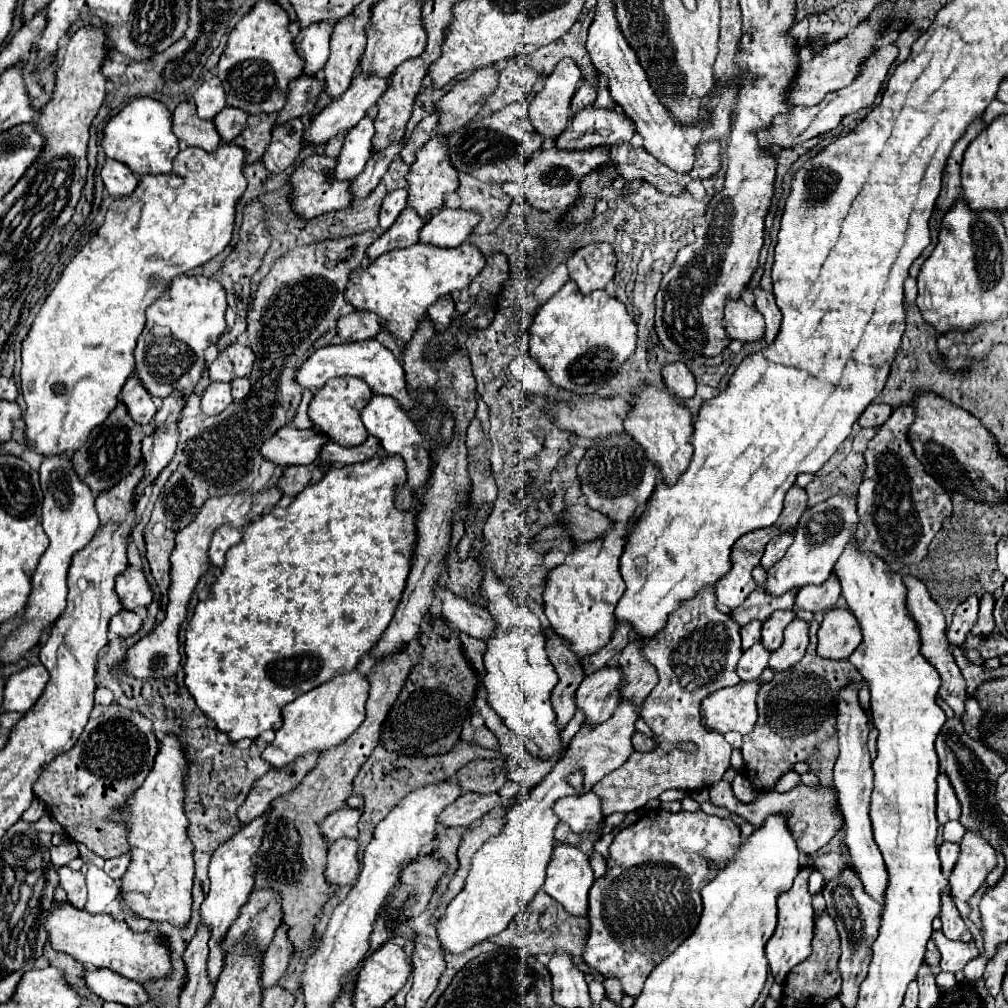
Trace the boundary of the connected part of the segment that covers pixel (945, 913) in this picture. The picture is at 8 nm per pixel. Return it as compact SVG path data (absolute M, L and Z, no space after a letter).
M948 892L942 894L942 912L940 912L940 920L942 920L942 934L946 934L948 940L960 940L960 942L970 942L972 934L968 932L964 920L960 918L954 900Z

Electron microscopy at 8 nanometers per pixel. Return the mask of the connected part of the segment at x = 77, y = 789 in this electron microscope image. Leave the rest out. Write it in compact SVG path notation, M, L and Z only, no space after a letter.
M96 704L90 712L90 720L88 720L82 736L78 738L78 744L74 744L74 748L70 748L70 752L56 756L44 768L42 776L38 776L38 780L34 782L34 794L46 802L48 812L52 814L54 820L60 822L66 836L70 836L70 840L84 844L86 848L90 848L104 860L122 856L128 852L126 828L122 824L106 822L106 816L112 812L114 806L120 806L128 794L132 794L136 788L140 788L140 784L144 782L144 778L148 776L148 772L154 764L156 752L158 752L158 740L154 736L152 722L148 718L144 718L140 712L134 712L134 710L118 706L118 704L110 704L110 706Z

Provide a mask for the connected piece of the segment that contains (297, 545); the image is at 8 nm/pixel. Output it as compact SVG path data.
M374 456L368 462L354 466L332 466L320 480L320 484L310 484L310 488L302 490L286 508L274 506L270 512L262 514L258 520L252 520L244 528L242 540L226 552L226 564L222 566L220 578L210 586L212 598L198 602L192 620L186 628L186 662L184 662L184 684L194 696L198 708L216 722L216 730L228 734L230 742L240 738L254 740L260 732L278 730L282 726L282 708L302 696L304 692L328 682L330 678L350 672L356 668L360 656L368 652L380 640L382 632L390 624L396 606L402 598L402 590L406 586L406 578L412 564L412 544L416 512L402 512L394 506L394 488L406 480L404 460L400 456Z

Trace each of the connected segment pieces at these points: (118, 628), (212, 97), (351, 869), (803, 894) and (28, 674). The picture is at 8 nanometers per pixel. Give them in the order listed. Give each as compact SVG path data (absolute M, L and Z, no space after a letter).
M120 610L112 620L110 620L110 632L116 634L116 636L122 636L122 638L128 638L128 636L134 636L142 626L142 618L136 614L136 612L126 612L126 610Z
M212 76L210 80L202 82L194 92L194 102L202 120L214 120L214 116L226 106L226 96L220 80Z
M352 838L334 840L328 846L328 866L326 866L326 880L338 886L352 886L360 872L360 862L356 858L358 842Z
M804 868L798 872L794 886L778 896L778 926L772 938L766 942L766 960L770 964L772 976L778 984L782 984L788 972L810 956L810 942L812 942L812 928L814 928L814 910L812 910L812 896L808 892L808 876L812 868Z
M26 666L20 672L6 678L2 708L8 712L28 712L40 698L44 686L48 684L48 670L38 666Z

